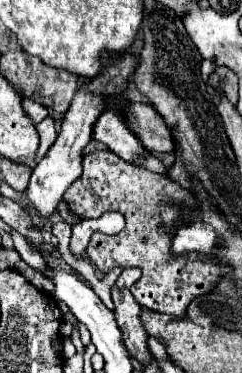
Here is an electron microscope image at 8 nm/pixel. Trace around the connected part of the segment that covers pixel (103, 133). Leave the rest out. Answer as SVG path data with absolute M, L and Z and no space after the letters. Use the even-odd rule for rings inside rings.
M105 110L93 128L93 138L107 144L111 152L115 152L117 156L121 156L127 162L137 164L133 158L135 154L141 150L139 140L127 130L127 126L121 122L121 118L117 118L117 114L113 114L113 110Z

